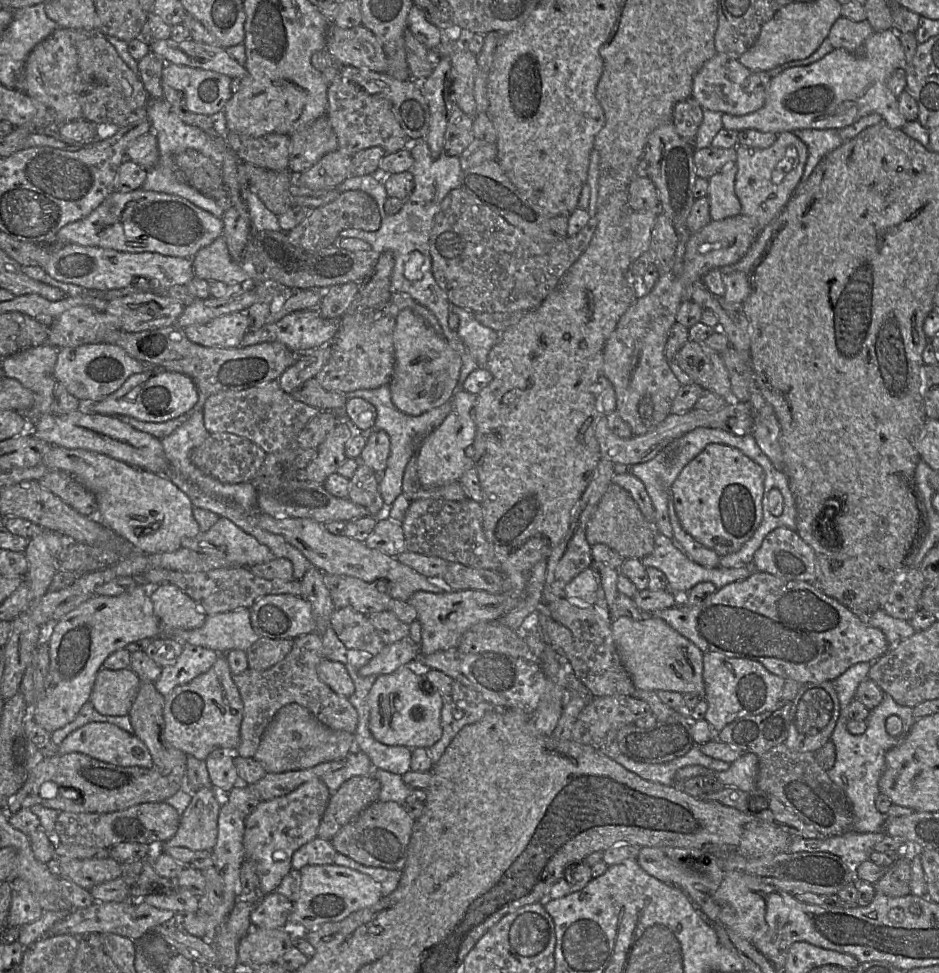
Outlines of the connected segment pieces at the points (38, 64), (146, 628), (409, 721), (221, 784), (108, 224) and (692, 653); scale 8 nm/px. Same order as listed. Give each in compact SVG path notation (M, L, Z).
M58 27L29 53L17 79L17 90L53 109L56 113L56 126L76 119L114 127L124 126L127 125L127 117L133 111L146 107L150 98L138 75L120 58L115 47L98 29Z
M137 585L133 591L120 596L93 596L47 629L50 659L47 686L34 705L27 707L27 717L31 715L38 725L50 733L64 727L76 718L82 706L89 701L96 675L109 655L125 649L130 643L161 638L161 625L154 614L150 591L150 586Z
M410 664L394 673L382 674L375 678L368 694L368 705L370 711L369 728L377 741L390 746L404 746L412 751L414 748L428 749L441 738L443 695L437 690L426 692L423 689L425 681L423 669L418 664Z
M216 749L205 760L212 787L222 795L240 784L233 758L234 752Z
M113 191L84 218L63 226L57 236L83 246L98 246L123 252L154 252L191 259L222 235L223 222L190 201L171 194L147 191Z
M626 617L613 618L611 631L622 664L637 690L694 693L703 697L704 653L664 620L655 617L640 621Z

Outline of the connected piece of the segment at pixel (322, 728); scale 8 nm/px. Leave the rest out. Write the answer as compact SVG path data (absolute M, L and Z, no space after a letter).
M292 703L283 706L267 726L254 755L267 772L282 773L311 768L345 759L355 750L354 733L333 730L317 720L306 708Z

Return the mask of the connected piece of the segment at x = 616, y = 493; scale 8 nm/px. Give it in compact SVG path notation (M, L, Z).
M611 483L599 501L586 526L586 540L590 546L606 544L624 559L641 559L654 549L655 520L649 522L631 495L616 484Z

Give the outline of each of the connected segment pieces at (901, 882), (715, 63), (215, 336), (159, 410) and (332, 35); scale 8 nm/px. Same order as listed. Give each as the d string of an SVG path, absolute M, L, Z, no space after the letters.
M900 856L874 886L876 892L885 894L889 897L902 897L911 893L910 881L910 861Z
M716 53L695 74L691 96L703 109L730 115L745 115L764 106L770 79L767 71L749 69L735 58Z
M245 312L216 317L203 324L187 326L187 338L204 347L238 348L250 330L251 320Z
M141 372L131 375L115 392L88 405L92 413L130 416L144 422L161 423L190 412L199 399L194 381L177 372Z
M333 23L327 27L325 38L326 50L342 65L369 69L386 73L388 60L377 37L362 24L352 28L340 28Z

